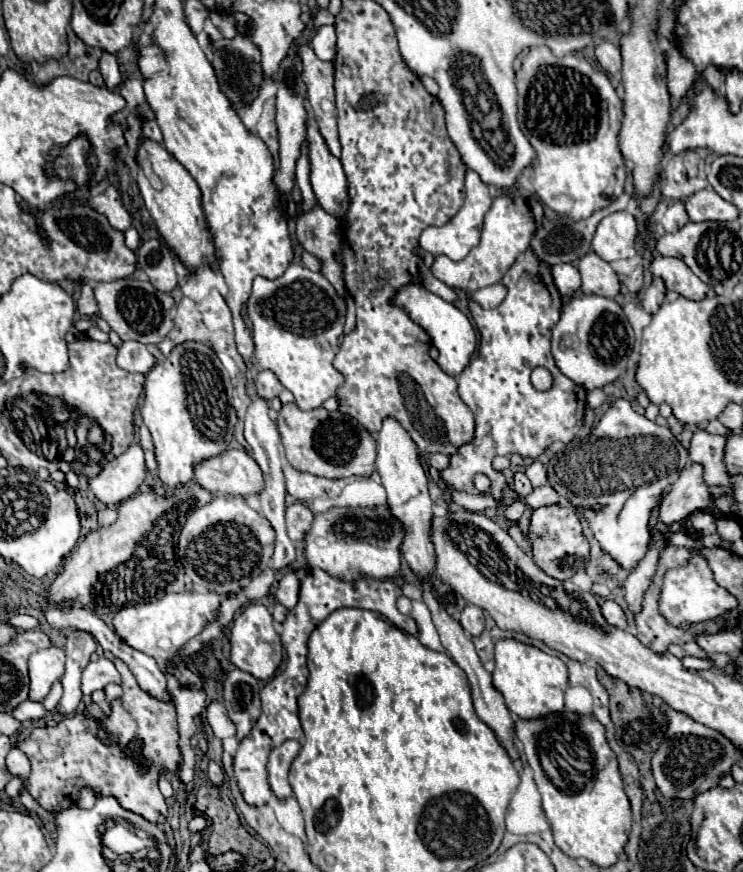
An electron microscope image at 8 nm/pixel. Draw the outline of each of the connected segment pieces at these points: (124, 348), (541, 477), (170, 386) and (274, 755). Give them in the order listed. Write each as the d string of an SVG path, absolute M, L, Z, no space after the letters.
M128 340L118 350L118 366L128 372L140 372L146 374L154 366L156 358L148 352L148 348L140 342Z
M540 462L530 464L530 466L528 466L528 470L526 470L526 476L528 476L528 480L532 482L532 486L534 486L534 488L538 488L538 486L544 486L544 484L546 484L546 470L544 470L544 466L542 466Z
M182 342L170 356L146 374L144 402L140 416L154 438L160 480L170 486L184 486L194 478L194 464L216 456L234 438L236 412L230 404L230 374L216 352L202 342Z
M286 740L282 746L274 748L270 752L268 760L268 782L276 798L288 798L292 796L292 788L288 784L288 770L292 760L296 758L300 750L300 744L296 740Z

